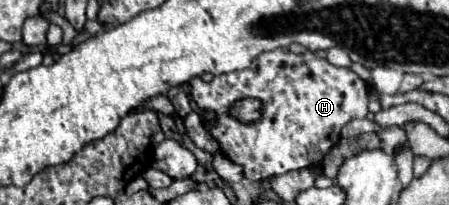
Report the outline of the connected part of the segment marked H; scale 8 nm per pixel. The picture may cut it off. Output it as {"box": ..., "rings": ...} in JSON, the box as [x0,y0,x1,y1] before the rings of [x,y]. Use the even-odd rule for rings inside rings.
{"box":[188,48,368,180],"rings":[[[288,48],[262,52],[246,70],[214,76],[212,82],[204,82],[202,78],[196,78],[190,80],[188,86],[192,100],[200,108],[212,110],[216,114],[216,122],[208,126],[210,134],[220,142],[222,152],[232,162],[244,168],[244,176],[250,180],[268,180],[274,174],[286,174],[290,170],[318,166],[324,160],[324,156],[338,144],[342,126],[354,118],[366,118],[368,114],[368,86],[358,74],[354,74],[350,68],[332,66],[328,60],[322,60],[312,52],[292,54]],[[246,96],[256,96],[264,102],[262,118],[256,124],[244,124],[228,116],[230,106]]]}

